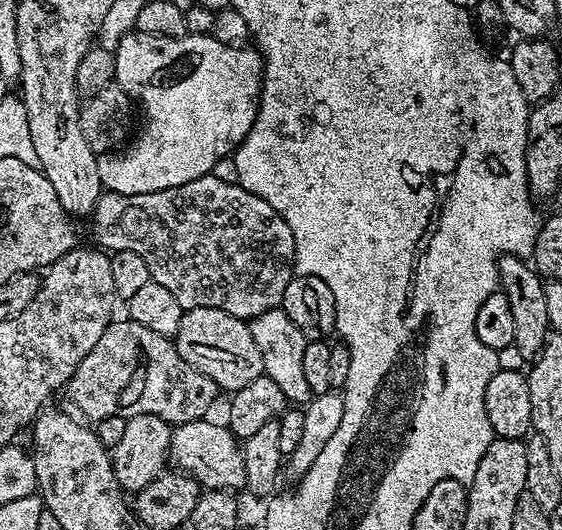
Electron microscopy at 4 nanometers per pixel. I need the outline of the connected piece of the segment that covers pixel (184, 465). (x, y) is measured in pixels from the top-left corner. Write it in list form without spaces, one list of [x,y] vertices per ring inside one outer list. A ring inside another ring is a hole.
[[[203,418],[196,422],[177,425],[172,432],[168,456],[177,471],[187,472],[202,485],[203,489],[245,489],[244,458],[240,441],[225,423],[213,424],[210,418]]]

